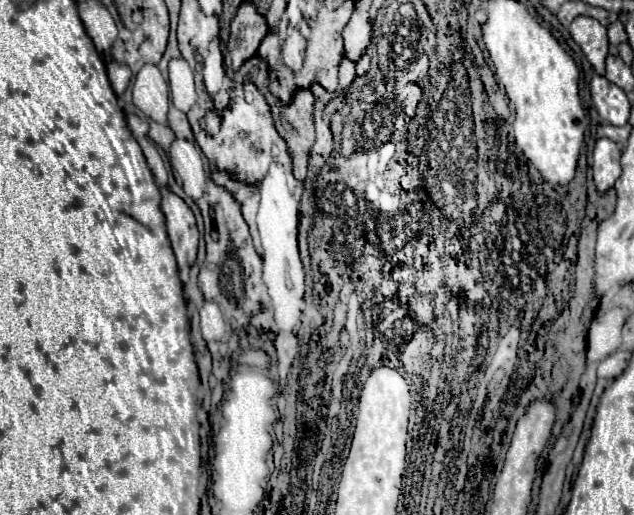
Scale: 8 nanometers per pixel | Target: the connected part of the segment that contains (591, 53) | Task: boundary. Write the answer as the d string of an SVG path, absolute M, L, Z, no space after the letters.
M575 17L569 25L569 33L573 41L581 47L587 61L593 65L597 75L605 73L605 57L607 57L607 29L593 17Z

